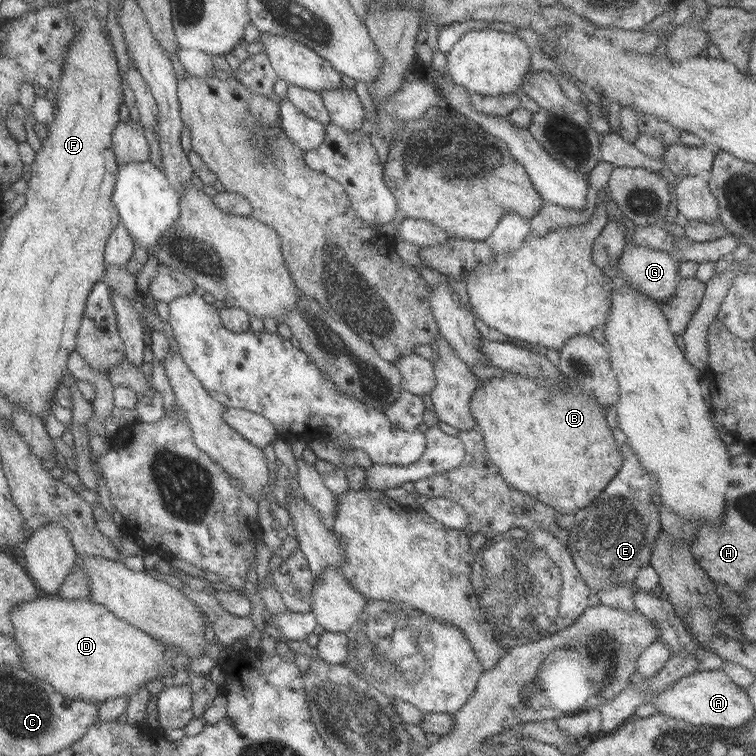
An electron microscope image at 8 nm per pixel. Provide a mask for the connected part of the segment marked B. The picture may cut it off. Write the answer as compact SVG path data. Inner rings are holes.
M512 372L508 376L502 376L502 378L481 381L478 388L474 390L474 394L472 394L472 400L470 400L472 416L482 432L490 460L499 468L500 476L504 477L505 482L510 484L510 487L516 488L516 490L524 492L524 494L528 494L528 496L532 496L536 500L540 500L546 506L555 508L560 516L576 513L580 509L587 508L606 489L606 486L610 484L610 480L618 474L618 469L623 463L623 454L619 444L612 436L613 431L605 419L606 408L598 404L596 400L588 398L588 394L582 390L582 384L578 384L578 380L576 382L574 380L566 380L564 376L563 380L566 388L554 388L548 382L536 382L536 380L528 378L528 376Z

